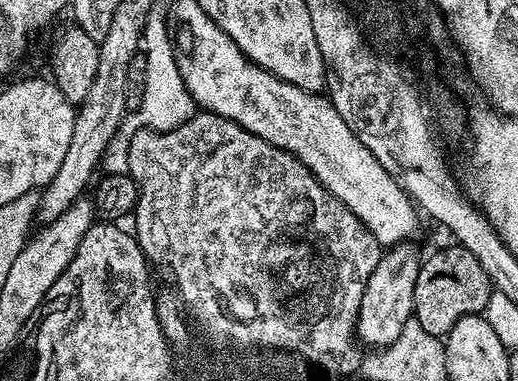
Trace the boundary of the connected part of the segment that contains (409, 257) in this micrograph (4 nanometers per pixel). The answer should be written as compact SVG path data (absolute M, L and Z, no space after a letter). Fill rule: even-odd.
M413 244L390 246L382 253L375 272L367 280L365 296L357 313L356 337L372 348L384 348L403 331L404 325L414 315L413 297L415 296L415 280L419 269L419 257Z

